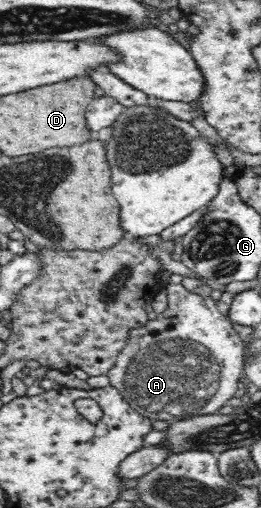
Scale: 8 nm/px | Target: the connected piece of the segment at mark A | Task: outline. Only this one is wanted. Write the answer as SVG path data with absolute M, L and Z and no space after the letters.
M167 284L164 286L166 289L167 307L166 309L156 314L156 319L146 320L142 327L136 327L130 331L128 344L123 347L114 363L114 367L105 375L108 377L111 387L114 387L125 402L132 407L133 411L138 412L142 417L151 419L152 421L166 421L168 424L176 420L190 419L192 416L217 414L226 407L226 403L230 403L235 395L238 395L239 380L245 380L244 367L245 363L245 348L238 333L234 331L228 318L225 318L218 312L218 308L213 305L212 298L205 298L198 294L188 292L181 284Z

